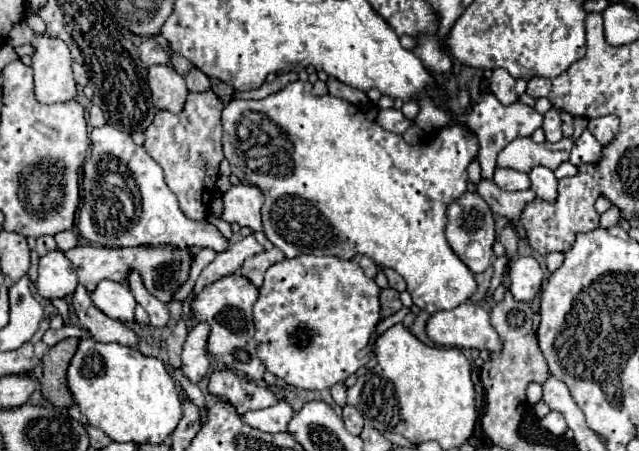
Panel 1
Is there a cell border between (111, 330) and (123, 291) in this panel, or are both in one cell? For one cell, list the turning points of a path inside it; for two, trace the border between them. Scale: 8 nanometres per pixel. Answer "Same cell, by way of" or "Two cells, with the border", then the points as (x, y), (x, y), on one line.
Two cells, with the border (89, 293), (94, 306), (98, 310), (101, 310), (106, 316), (114, 320), (119, 320), (129, 325)

